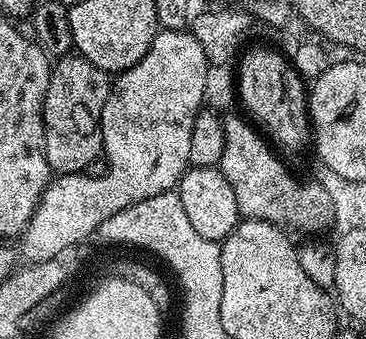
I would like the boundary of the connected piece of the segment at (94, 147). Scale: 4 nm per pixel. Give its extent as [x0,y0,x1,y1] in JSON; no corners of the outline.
[45,55,110,174]

